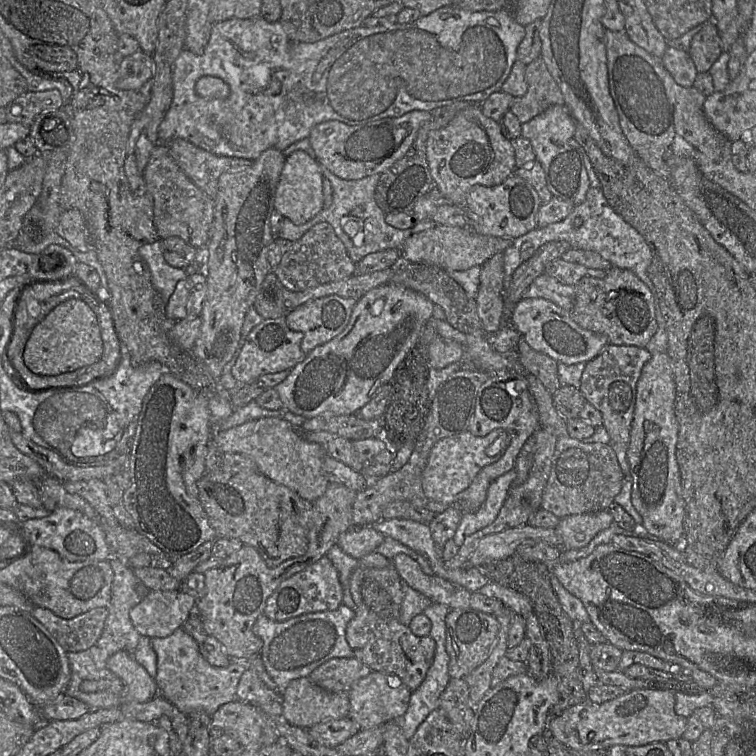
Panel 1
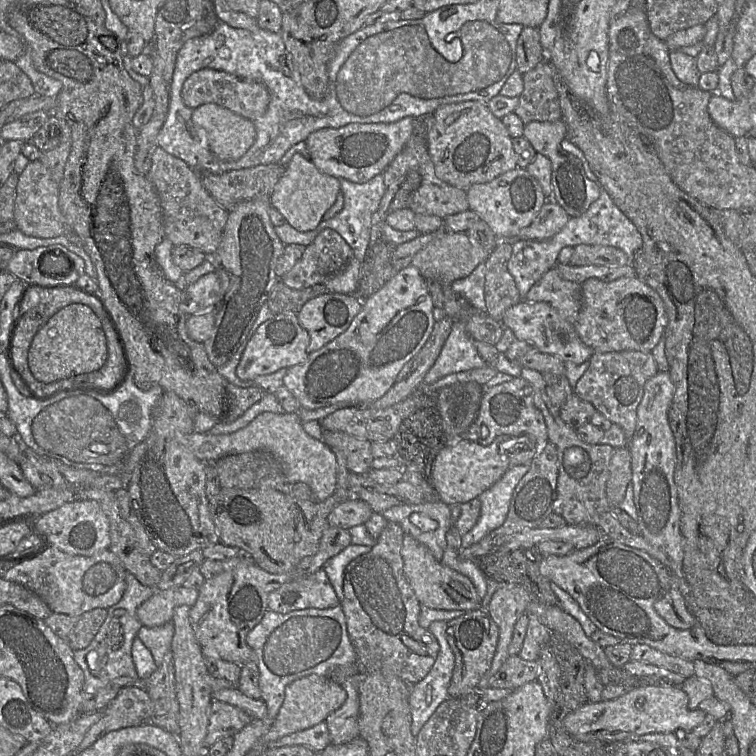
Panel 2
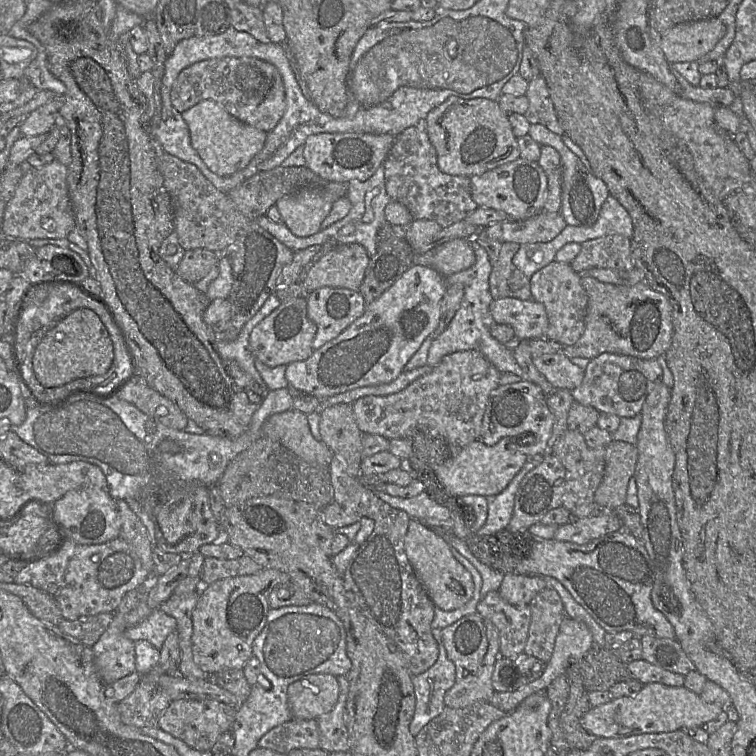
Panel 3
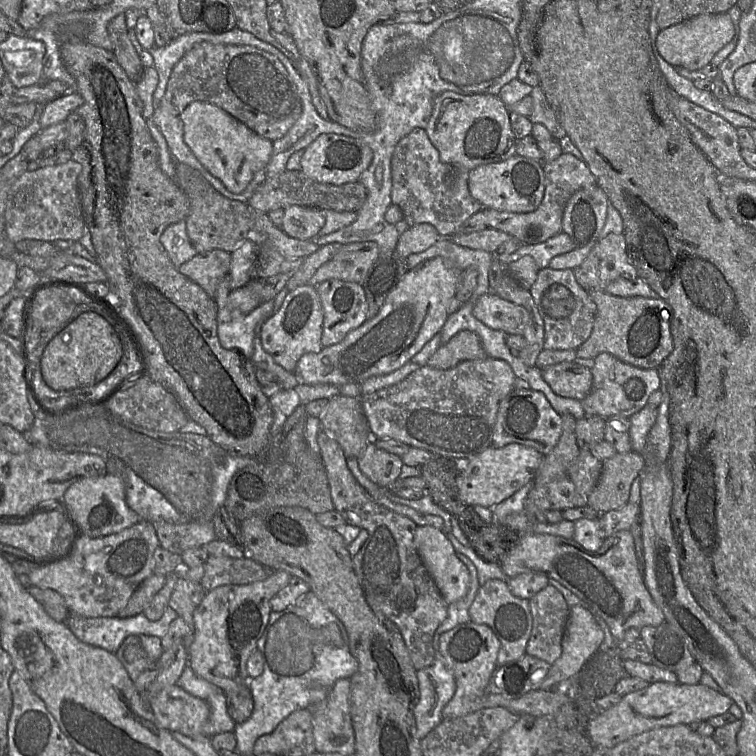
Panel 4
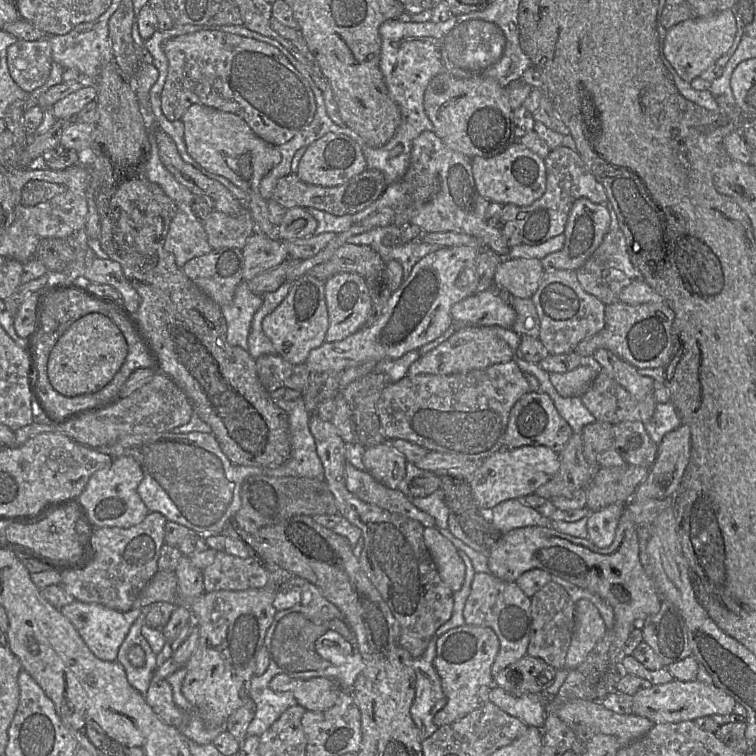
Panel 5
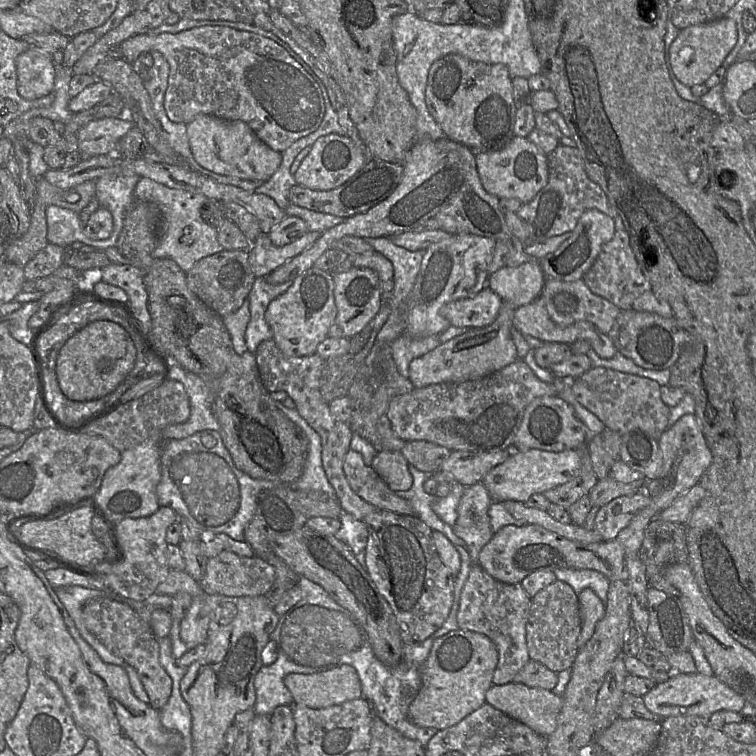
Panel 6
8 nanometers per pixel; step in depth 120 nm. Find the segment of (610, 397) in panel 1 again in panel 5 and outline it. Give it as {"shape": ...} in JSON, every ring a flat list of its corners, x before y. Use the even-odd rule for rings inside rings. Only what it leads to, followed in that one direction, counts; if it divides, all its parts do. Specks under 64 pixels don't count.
{"shape":[[598,349,593,357,601,365,602,372,624,387,635,400,641,401,654,392,656,383,652,378,641,375,638,368,620,359,611,351]]}

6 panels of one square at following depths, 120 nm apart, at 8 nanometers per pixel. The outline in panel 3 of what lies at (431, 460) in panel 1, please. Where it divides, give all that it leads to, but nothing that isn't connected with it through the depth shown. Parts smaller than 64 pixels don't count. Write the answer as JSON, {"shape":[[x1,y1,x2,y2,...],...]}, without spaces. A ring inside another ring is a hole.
{"shape":[[523,435,514,438,503,438,493,446,487,446,480,439,473,441,464,448,457,449,455,456,447,460,436,469,436,475,440,483,445,489,456,497,466,495,480,495,480,496,491,496,502,492,514,476,520,471,523,465,529,460,525,454,519,452,512,452,508,449,509,444,520,445,517,443,518,440,522,440]]}

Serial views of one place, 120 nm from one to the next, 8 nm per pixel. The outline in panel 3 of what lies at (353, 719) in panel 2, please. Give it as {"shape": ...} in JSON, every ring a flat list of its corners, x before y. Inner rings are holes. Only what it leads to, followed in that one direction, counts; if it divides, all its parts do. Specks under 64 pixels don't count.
{"shape":[[346,676,336,677,339,683,339,696,333,709,317,719,319,748,332,752,349,751,349,735,345,725,345,708,349,691]]}

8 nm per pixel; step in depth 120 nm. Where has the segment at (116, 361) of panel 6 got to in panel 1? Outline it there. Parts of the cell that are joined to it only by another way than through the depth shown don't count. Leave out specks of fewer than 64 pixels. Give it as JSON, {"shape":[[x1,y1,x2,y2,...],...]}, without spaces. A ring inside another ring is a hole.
{"shape":[[68,299,56,306,32,331,23,358,34,374,56,376,90,366,103,354,103,341,96,314,82,300]]}

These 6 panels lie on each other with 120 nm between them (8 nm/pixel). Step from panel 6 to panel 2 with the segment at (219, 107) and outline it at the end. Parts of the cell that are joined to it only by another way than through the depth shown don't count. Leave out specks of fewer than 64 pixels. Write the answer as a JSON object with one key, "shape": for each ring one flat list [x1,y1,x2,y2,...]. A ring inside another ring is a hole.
{"shape":[[211,68,200,69,192,73,185,80,181,95,184,104,191,109,206,103,213,103,252,122,266,112,270,102,269,90,262,82,242,79,228,72]]}

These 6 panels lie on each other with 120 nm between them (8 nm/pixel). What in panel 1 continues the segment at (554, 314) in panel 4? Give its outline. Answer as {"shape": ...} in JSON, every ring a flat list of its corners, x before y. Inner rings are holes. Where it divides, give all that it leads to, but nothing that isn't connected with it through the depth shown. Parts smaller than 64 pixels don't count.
{"shape":[[546,273,539,275,523,293,523,299,543,298,571,312,575,301,574,285,564,285]]}

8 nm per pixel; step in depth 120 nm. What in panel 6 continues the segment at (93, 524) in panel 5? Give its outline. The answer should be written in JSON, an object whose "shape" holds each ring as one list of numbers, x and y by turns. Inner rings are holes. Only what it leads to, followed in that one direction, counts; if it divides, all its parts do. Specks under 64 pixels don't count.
{"shape":[[149,437,122,451,119,463,105,472,100,488,94,495,90,495,99,512,112,524,125,518,150,516,160,507,156,488,161,479,161,442,162,437]]}

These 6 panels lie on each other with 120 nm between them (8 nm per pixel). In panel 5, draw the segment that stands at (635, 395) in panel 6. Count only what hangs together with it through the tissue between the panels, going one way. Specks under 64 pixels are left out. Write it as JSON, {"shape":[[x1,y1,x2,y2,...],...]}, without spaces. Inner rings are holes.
{"shape":[[604,372,597,374,580,398,596,420,612,425,624,421,645,423,650,420,656,407,653,393,641,401,635,400,624,387]]}

